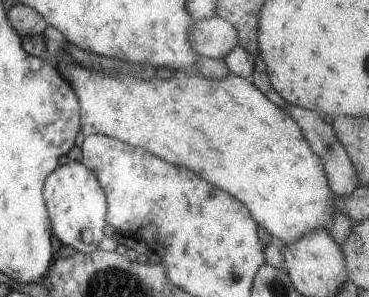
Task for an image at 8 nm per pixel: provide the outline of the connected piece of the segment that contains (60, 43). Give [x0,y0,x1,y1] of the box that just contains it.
[41,27,335,247]

